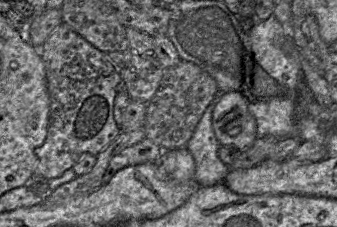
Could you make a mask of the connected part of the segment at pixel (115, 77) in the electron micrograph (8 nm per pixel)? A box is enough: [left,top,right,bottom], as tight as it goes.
[33,22,122,181]

